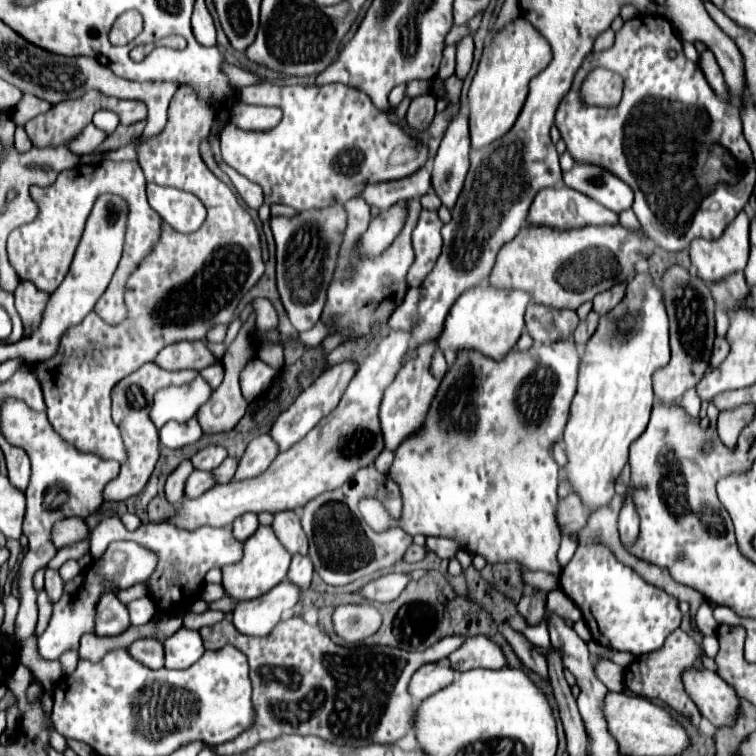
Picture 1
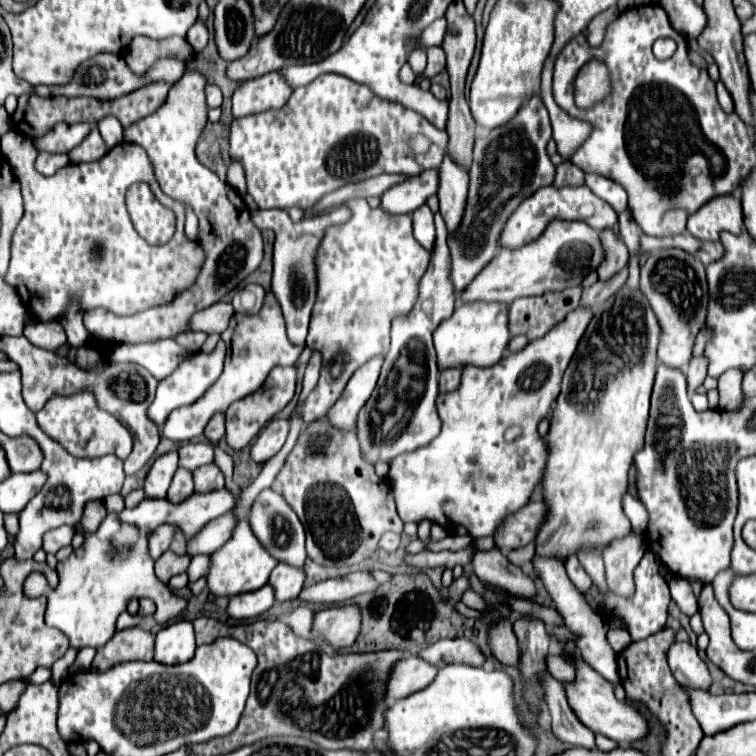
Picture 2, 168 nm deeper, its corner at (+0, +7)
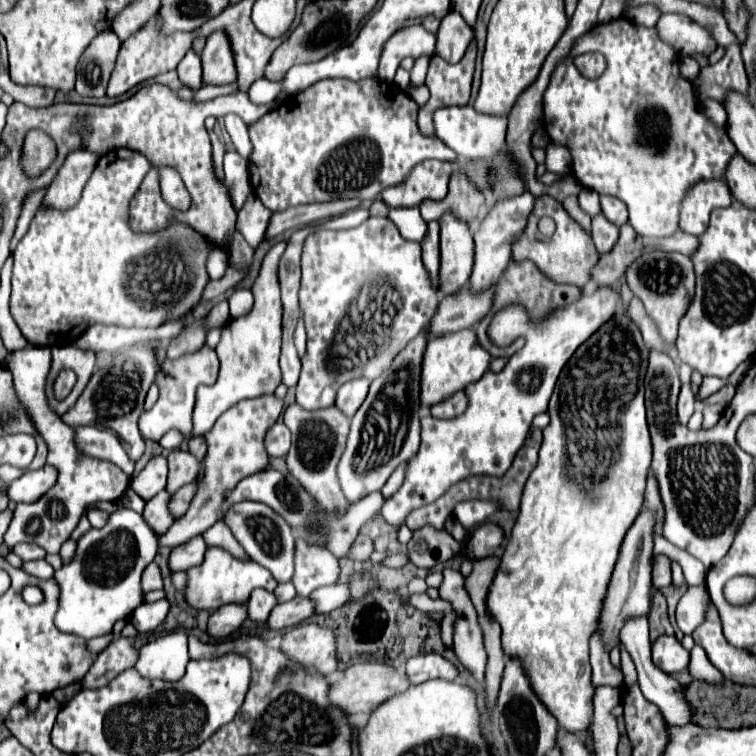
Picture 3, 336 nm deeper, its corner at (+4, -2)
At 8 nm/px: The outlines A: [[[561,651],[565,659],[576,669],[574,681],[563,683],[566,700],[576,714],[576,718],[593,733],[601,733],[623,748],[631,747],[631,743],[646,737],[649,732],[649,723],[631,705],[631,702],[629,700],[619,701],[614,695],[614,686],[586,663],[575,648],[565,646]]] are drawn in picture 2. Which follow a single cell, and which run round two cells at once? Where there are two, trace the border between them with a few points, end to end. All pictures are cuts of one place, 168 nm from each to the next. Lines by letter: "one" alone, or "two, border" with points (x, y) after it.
A: one

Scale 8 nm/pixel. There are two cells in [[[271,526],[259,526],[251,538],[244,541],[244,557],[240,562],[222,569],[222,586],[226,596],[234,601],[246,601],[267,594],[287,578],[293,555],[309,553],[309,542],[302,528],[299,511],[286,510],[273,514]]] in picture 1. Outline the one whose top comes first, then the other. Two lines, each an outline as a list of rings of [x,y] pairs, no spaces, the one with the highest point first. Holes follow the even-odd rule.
[[[286,510],[285,512],[277,512],[273,516],[274,521],[271,526],[284,549],[292,555],[307,555],[309,542],[302,528],[300,512]]]
[[[259,526],[251,538],[244,541],[244,557],[240,562],[222,569],[222,586],[226,596],[234,601],[246,601],[267,594],[287,578],[293,555],[284,549],[272,526]]]

